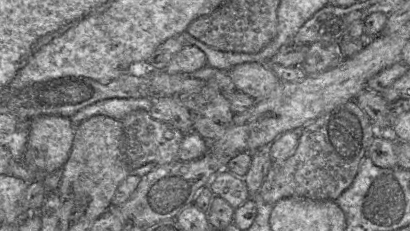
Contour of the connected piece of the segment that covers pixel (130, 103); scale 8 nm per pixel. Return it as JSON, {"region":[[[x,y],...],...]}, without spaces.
{"region":[[[112,98],[98,101],[89,105],[70,117],[74,127],[95,116],[104,115],[116,120],[122,120],[127,114],[135,110],[150,112],[152,99],[150,98]]]}

